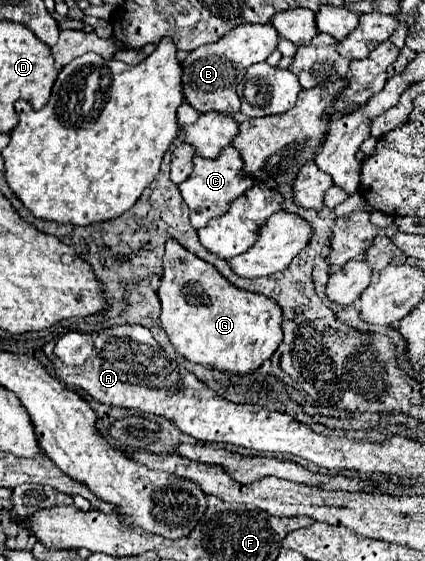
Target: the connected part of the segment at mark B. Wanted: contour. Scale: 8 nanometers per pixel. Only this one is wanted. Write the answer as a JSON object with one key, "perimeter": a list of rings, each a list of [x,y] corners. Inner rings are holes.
{"perimeter":[[[244,23],[232,29],[228,35],[224,35],[220,41],[194,49],[182,61],[182,67],[184,67],[182,85],[184,85],[186,101],[202,113],[206,111],[218,111],[218,113],[230,113],[230,115],[238,113],[240,111],[240,99],[236,95],[238,83],[244,79],[246,69],[250,65],[266,61],[272,55],[272,51],[278,49],[278,39],[280,39],[278,31],[274,29],[272,23],[266,23],[266,25]]]}

